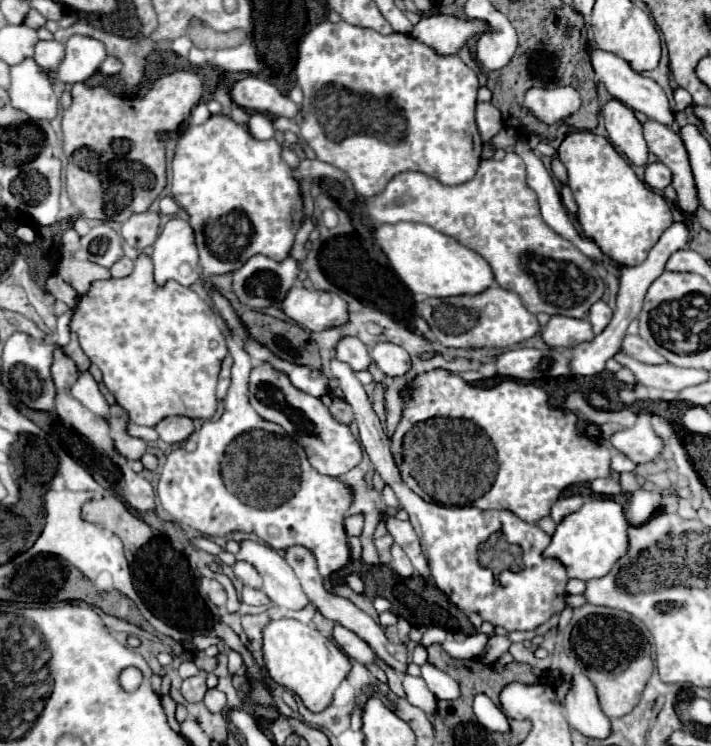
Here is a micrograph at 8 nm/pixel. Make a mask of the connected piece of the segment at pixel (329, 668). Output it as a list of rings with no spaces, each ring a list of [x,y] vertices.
[[[293,618],[273,620],[265,626],[263,658],[269,676],[277,684],[295,692],[311,712],[323,712],[331,704],[337,686],[351,670],[347,654],[331,638],[325,638],[317,628]]]

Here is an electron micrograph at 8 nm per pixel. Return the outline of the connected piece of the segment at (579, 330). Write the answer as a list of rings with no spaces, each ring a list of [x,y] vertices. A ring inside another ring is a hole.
[[[553,316],[541,330],[541,338],[549,348],[571,348],[581,342],[591,342],[595,334],[587,320],[575,320],[567,316]]]

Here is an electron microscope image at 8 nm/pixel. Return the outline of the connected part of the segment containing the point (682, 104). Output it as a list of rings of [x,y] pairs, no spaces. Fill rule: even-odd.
[[[675,88],[675,102],[677,102],[677,106],[673,108],[673,112],[677,112],[677,110],[683,110],[683,108],[687,108],[687,106],[691,106],[693,104],[693,100],[691,100],[691,94],[685,90],[685,88]]]

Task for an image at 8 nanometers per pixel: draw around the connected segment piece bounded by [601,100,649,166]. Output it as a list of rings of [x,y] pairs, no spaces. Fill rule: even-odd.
[[[609,100],[601,114],[605,118],[605,128],[609,132],[609,140],[613,146],[617,146],[631,164],[643,166],[647,164],[647,142],[643,138],[643,126],[637,120],[635,112],[627,108],[619,100]]]

